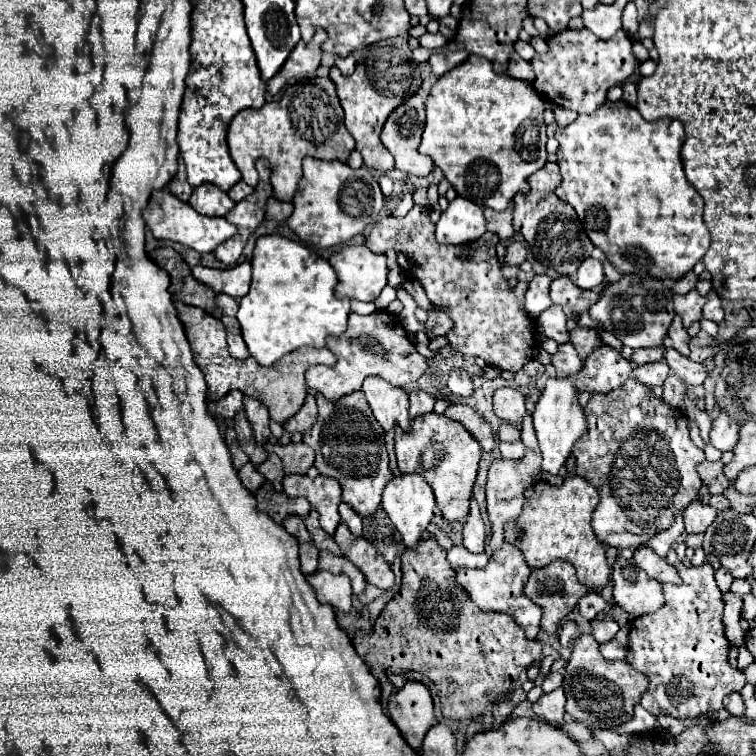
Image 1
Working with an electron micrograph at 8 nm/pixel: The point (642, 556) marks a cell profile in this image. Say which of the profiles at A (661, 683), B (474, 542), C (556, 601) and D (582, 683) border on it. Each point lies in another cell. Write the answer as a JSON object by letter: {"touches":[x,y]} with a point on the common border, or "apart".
{"A":{"touches":[676,570]},"B":"apart","C":"apart","D":"apart"}

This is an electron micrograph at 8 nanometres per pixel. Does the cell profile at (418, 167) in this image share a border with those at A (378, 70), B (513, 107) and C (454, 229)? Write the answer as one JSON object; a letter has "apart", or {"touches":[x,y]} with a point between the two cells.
{"A":{"touches":[384,125]},"B":{"touches":[421,136]},"C":"apart"}

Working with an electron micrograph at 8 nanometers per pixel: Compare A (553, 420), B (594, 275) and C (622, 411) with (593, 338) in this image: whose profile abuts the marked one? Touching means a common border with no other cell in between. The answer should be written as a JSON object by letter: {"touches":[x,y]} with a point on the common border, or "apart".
{"A":"apart","B":"apart","C":"apart"}

